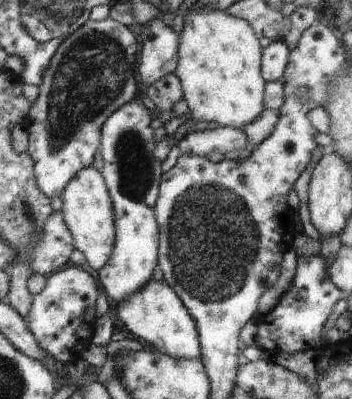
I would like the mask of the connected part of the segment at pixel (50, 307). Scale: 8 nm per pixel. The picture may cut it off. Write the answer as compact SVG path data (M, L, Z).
M76 265L51 274L45 291L35 297L32 315L25 318L26 322L40 344L65 367L83 359L81 352L93 343L93 331L99 319L97 299L102 290L91 273Z

